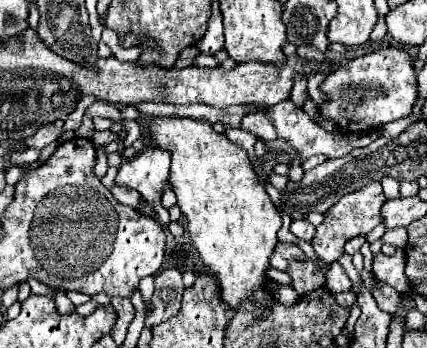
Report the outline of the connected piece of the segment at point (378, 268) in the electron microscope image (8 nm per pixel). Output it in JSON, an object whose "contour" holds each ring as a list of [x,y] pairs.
{"contour":[[[397,249],[393,255],[385,255],[385,253],[377,253],[373,257],[373,273],[379,281],[391,285],[393,289],[397,289],[399,293],[407,293],[409,291],[409,283],[405,277],[405,255],[403,249]]]}

